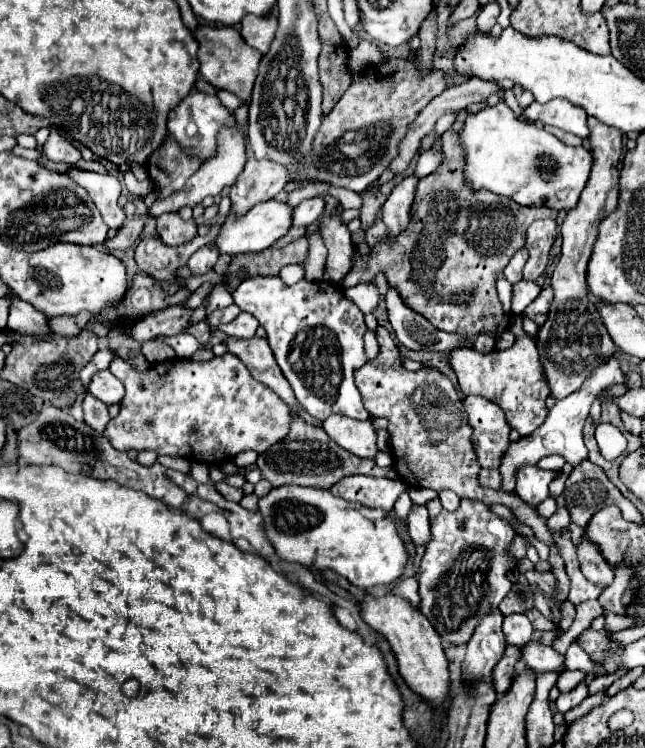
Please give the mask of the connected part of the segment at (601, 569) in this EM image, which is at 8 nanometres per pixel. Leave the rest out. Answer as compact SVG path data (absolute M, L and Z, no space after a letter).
M582 536L576 550L578 550L578 560L584 570L584 576L594 584L608 586L614 578L614 568L612 564L606 562L606 558L602 558L598 546L594 542L588 542L588 538Z

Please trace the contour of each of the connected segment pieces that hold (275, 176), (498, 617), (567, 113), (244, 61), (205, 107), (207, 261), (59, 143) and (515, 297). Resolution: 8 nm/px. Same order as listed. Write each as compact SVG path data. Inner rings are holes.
M248 158L242 174L232 184L228 198L232 200L232 214L246 214L258 202L266 202L284 190L292 182L286 166L272 164L268 160Z
M496 608L488 616L482 618L480 626L476 626L466 658L462 662L462 674L466 680L478 680L482 676L490 676L496 662L502 658L506 650L504 634L502 634L502 612Z
M558 98L558 100L546 102L546 104L532 102L524 110L524 116L530 122L556 126L564 132L576 134L580 138L588 138L588 124L586 124L584 110L580 110L580 106L572 106L572 102L568 102L568 100Z
M198 26L194 30L194 38L200 44L198 60L200 60L200 74L216 88L228 90L242 100L250 100L252 86L258 74L260 54L246 46L240 32L236 28L212 28L212 26Z
M196 90L188 98L184 98L176 110L170 112L170 120L168 120L168 130L170 130L172 138L176 140L176 144L182 150L196 152L200 162L206 162L208 158L216 156L218 132L222 126L236 126L232 112L228 108L224 108L216 96L208 96L208 94L202 94Z
M210 242L210 244L202 246L200 250L196 250L196 252L190 256L188 268L192 270L192 274L204 274L204 272L208 272L208 270L214 268L218 256L220 256L220 254L216 254L216 246L212 246L212 242Z
M52 130L48 140L44 142L44 154L52 160L52 162L78 162L80 160L80 152L78 148L74 148L64 136L58 134L58 130Z
M528 280L518 282L512 292L512 312L522 314L526 310L526 306L540 294L540 290L542 288L536 282L528 282Z

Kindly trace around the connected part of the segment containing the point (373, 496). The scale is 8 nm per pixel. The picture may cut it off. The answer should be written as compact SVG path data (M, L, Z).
M348 476L336 482L336 486L330 488L334 496L340 496L344 500L360 502L368 508L382 508L384 512L390 512L394 508L396 498L406 490L406 484L400 480L386 480L386 478L374 478L374 476Z

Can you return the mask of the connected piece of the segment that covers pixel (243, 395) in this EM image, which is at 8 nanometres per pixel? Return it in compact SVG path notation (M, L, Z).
M230 352L208 362L158 362L146 372L134 370L116 356L108 370L124 384L126 396L120 402L120 414L108 422L104 436L122 452L130 448L154 450L170 456L192 456L190 460L214 466L246 450L262 454L286 438L290 430L290 408L256 382L240 358Z

